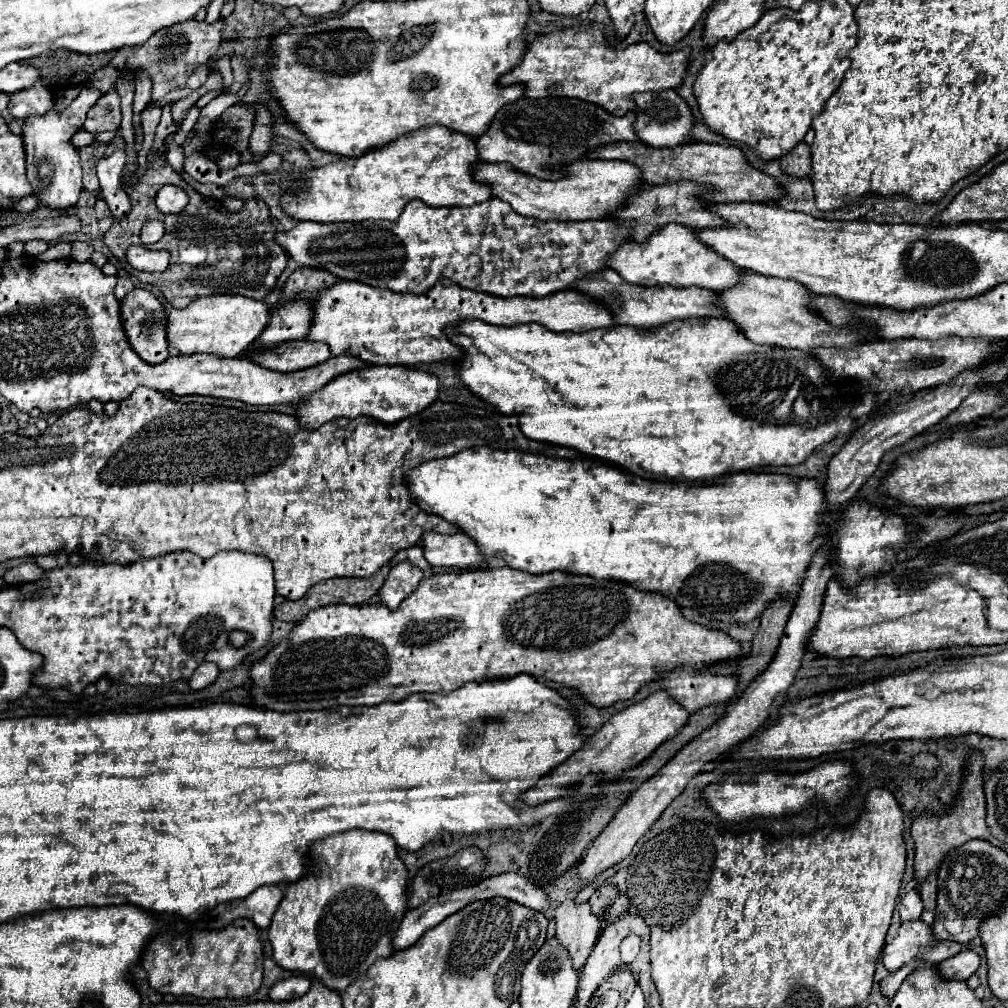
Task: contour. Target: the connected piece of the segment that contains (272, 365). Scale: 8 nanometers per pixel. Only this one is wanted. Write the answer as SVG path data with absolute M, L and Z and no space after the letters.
M303 339L303 341L289 341L277 349L255 353L253 361L267 369L289 373L289 371L301 371L313 365L319 365L329 357L331 357L331 351L325 343Z

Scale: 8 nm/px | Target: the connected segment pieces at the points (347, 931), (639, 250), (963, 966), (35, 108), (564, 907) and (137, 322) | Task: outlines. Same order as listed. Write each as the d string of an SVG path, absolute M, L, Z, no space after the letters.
M347 831L327 837L315 843L309 855L311 863L307 877L287 887L287 893L269 925L273 959L285 971L309 973L325 987L343 993L353 981L367 973L375 959L393 953L393 935L409 909L409 871L397 855L395 841L379 831Z
M665 225L659 233L653 233L649 241L637 243L627 241L619 251L609 259L609 267L615 269L625 281L643 287L701 287L715 293L733 289L743 281L745 269L727 261L715 249L709 249L693 229L683 225Z
M971 949L957 953L955 957L941 961L937 965L939 977L941 979L949 979L949 981L967 981L967 977L971 977L979 967L979 955Z
M41 83L23 89L19 93L13 93L9 101L9 113L15 119L25 119L29 115L43 115L51 107L53 107L53 93Z
M567 899L555 911L555 925L555 937L571 955L573 969L581 969L599 937L599 919L591 913L589 903L575 905Z
M133 289L123 299L123 327L127 331L127 339L139 357L151 365L163 363L169 357L167 343L167 315L161 301L147 289Z

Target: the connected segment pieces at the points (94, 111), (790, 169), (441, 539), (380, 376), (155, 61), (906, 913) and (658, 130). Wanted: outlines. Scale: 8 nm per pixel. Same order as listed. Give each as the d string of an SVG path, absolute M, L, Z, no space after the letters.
M117 91L105 93L95 107L89 109L87 119L83 129L89 133L99 133L99 131L117 131L121 125L121 111L119 111L119 95Z
M801 141L799 147L793 147L779 161L781 161L783 171L789 175L795 175L795 177L809 177L811 175L811 151L805 141Z
M425 533L423 535L425 559L433 567L457 567L469 569L479 567L485 561L485 555L479 551L475 541L465 533L441 535L441 533Z
M401 365L395 367L363 367L357 371L351 371L347 375L335 377L335 381L327 383L327 389L321 389L319 393L313 393L307 401L301 401L297 407L299 421L307 429L317 429L327 421L333 421L337 417L373 417L381 423L395 423L403 417L413 417L415 413L421 413L431 403L435 403L439 397L439 383L437 377L421 371L421 369L407 369Z
M223 17L215 23L205 23L205 21L197 21L197 19L183 21L179 25L159 29L159 33L155 33L155 37L151 37L151 41L145 41L143 45L119 49L115 53L115 57L111 59L111 65L123 73L147 71L153 81L151 99L161 101L169 91L185 87L187 79L191 77L191 73L195 71L197 65L209 63L209 59L217 53L217 49L221 45L223 29L225 29Z
M917 889L907 891L905 897L899 901L897 911L899 911L899 915L901 915L901 921L917 921L917 919L921 919L923 903L921 903L919 891L917 891Z
M675 91L641 93L641 95L635 95L635 103L639 107L637 121L635 121L635 133L639 135L643 143L651 147L675 147L675 145L691 141L693 113L689 105Z

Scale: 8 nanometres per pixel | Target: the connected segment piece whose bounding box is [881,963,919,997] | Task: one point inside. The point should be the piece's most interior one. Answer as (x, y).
(889, 987)

